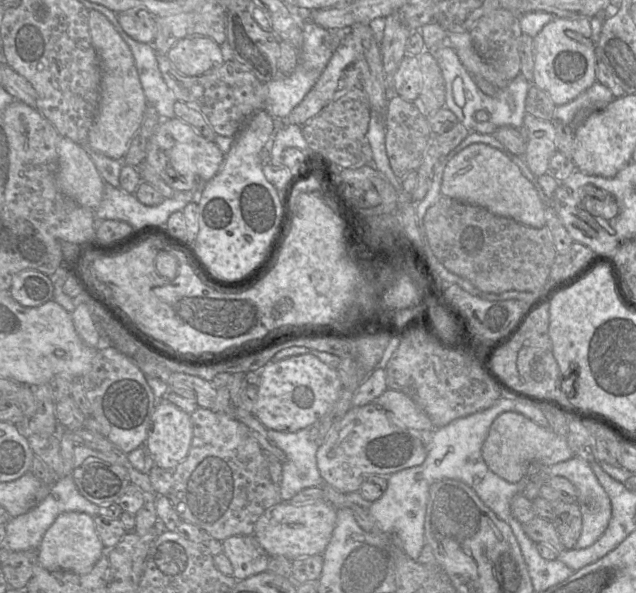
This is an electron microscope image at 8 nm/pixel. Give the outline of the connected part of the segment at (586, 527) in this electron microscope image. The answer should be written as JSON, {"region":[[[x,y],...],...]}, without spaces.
{"region":[[[573,456],[551,465],[548,476],[562,476],[570,480],[578,491],[577,502],[582,513],[581,535],[577,549],[594,544],[606,530],[611,517],[610,499],[595,476],[590,463]]]}

